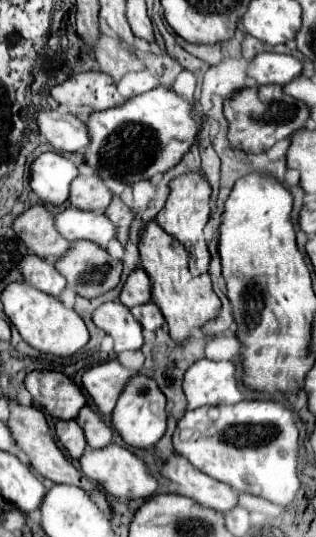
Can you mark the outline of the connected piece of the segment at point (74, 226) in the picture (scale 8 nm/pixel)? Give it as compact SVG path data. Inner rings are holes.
M68 207L60 213L56 213L56 227L62 231L62 235L68 241L92 241L100 247L108 247L110 241L116 239L116 227L114 223L104 215L96 211L82 211Z

